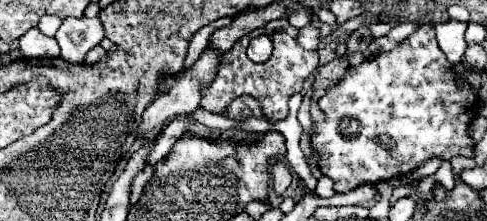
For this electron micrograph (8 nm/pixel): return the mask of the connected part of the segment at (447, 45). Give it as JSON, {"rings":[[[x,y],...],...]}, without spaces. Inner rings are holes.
{"rings":[[[455,20],[439,22],[435,26],[439,48],[445,52],[449,64],[461,62],[461,58],[467,50],[467,44],[465,44],[465,38],[463,38],[465,28],[467,28],[467,22],[455,22]]]}

